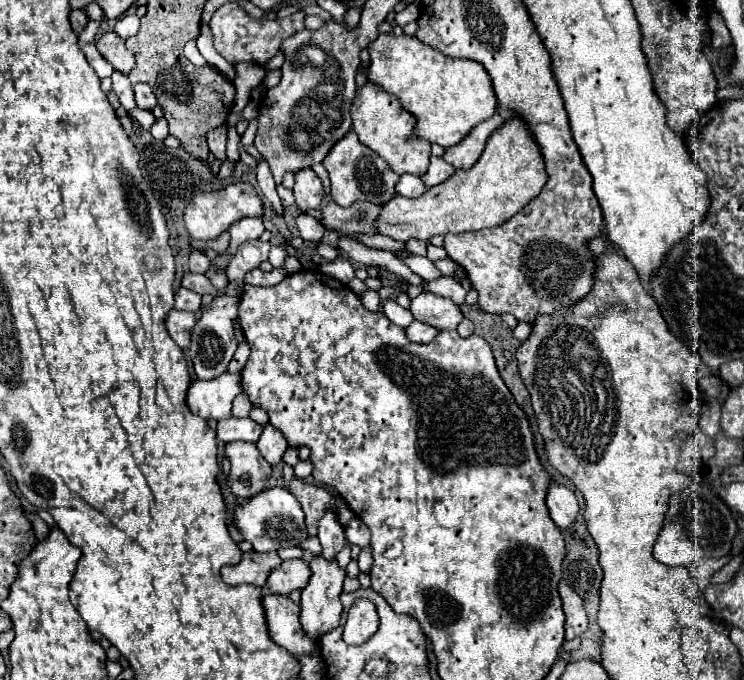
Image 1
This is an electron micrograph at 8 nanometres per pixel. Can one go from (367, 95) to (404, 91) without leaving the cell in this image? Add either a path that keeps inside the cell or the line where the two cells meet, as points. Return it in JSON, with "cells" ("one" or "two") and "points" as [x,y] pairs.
{"cells":"two","points":[[368,81],[379,84],[379,87],[389,92],[389,95],[394,95],[400,100],[401,107],[404,107],[405,111],[411,112],[416,117]]}

